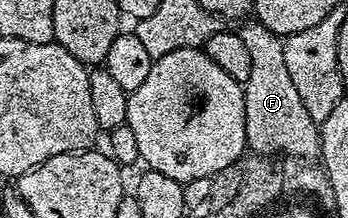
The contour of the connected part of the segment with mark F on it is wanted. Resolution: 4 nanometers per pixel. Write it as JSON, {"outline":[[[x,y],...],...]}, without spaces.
{"outline":[[[256,20],[242,21],[239,33],[243,44],[247,44],[247,52],[251,52],[253,63],[265,62],[265,78],[254,76],[248,78],[243,84],[248,149],[254,155],[316,159],[321,149],[319,124],[315,120],[311,120],[311,115],[307,113],[303,100],[299,100],[299,91],[295,89],[291,75],[287,72],[287,63],[283,57],[285,38],[271,32],[263,23]]]}

